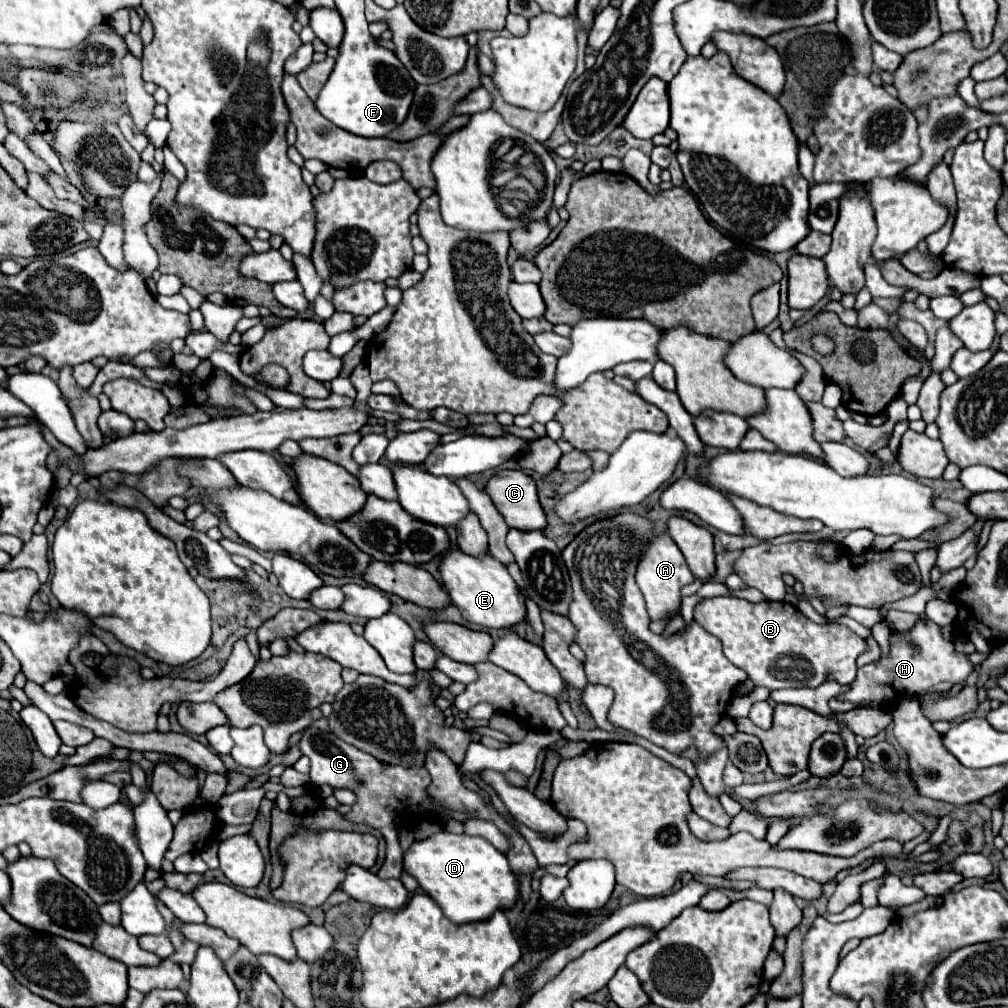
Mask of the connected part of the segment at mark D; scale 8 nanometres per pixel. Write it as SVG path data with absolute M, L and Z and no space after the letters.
M440 831L426 839L414 841L408 851L404 851L404 871L414 877L422 891L426 891L442 909L442 913L452 919L454 923L470 923L488 919L496 909L512 907L518 895L518 879L510 871L506 855L500 853L494 845L490 845L482 837L468 837L468 835L454 835L448 831Z

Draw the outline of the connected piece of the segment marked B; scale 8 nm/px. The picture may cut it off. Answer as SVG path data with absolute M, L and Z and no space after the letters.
M716 597L702 599L694 607L694 621L724 645L724 655L748 673L758 687L818 687L832 673L840 685L856 677L856 657L866 651L866 643L840 623L818 625L784 601L750 603L746 599Z

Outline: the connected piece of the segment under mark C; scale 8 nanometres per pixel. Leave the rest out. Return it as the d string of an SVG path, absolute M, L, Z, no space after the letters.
M498 471L486 485L496 509L504 515L508 527L520 531L544 531L546 513L538 501L536 483L524 471Z

